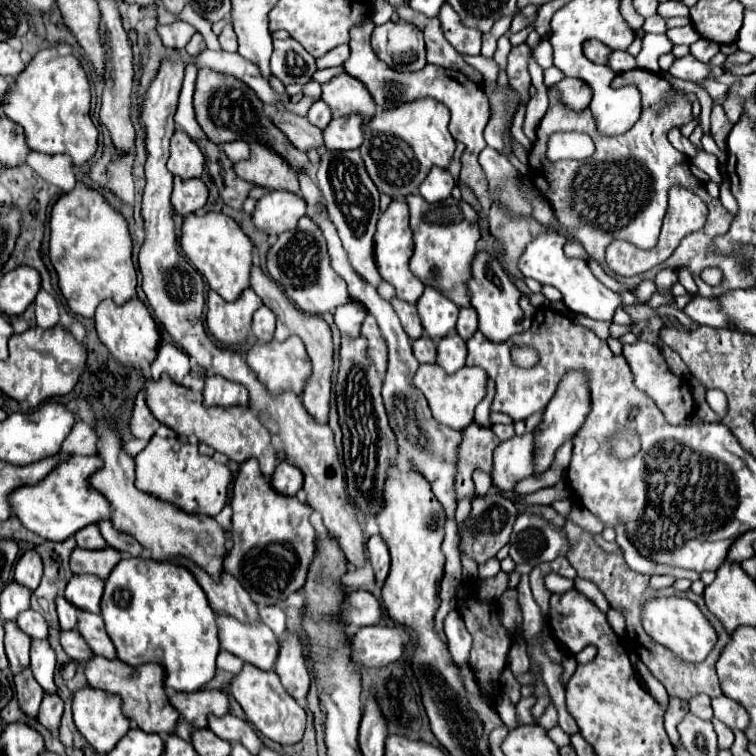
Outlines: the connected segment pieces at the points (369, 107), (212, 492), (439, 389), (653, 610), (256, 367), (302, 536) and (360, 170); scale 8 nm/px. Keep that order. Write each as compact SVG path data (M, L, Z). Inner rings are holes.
M347 72L337 74L329 82L325 82L321 88L323 88L321 100L331 108L333 118L359 112L367 122L375 114L375 102L369 90Z
M153 436L143 452L135 456L137 464L137 488L149 492L161 500L175 504L177 508L191 514L217 516L227 500L227 486L231 472L225 464L217 464L211 456L199 452L197 446L179 442L177 438Z
M421 364L415 374L415 386L427 398L433 418L459 432L461 428L467 428L473 422L473 410L485 398L485 382L487 374L483 368L467 368L467 366L455 374L447 374L437 364Z
M679 596L655 598L655 600L647 602L647 606L643 606L643 628L655 642L669 648L683 662L702 662L718 640L711 622L705 618L705 614L699 610L699 606L695 602L691 602L687 598L679 598Z
M289 336L287 340L279 342L279 340L271 340L265 344L255 344L249 352L247 352L247 364L249 368L255 372L257 380L273 394L273 396L281 396L285 392L293 392L297 396L303 396L305 384L311 378L311 360L305 352L305 344L301 342L301 338L297 336Z
M249 458L241 464L241 470L233 482L233 496L231 496L231 508L233 508L233 528L231 528L231 540L233 548L225 556L225 572L229 570L237 580L241 580L241 586L251 594L257 606L279 606L287 600L289 594L303 588L307 580L309 566L315 556L315 530L309 522L311 506L301 504L295 496L283 496L273 490L273 486L265 480L265 476L259 470L257 460Z
M323 150L319 154L321 160L317 168L317 184L325 198L329 220L335 224L339 232L339 238L343 242L343 248L347 252L353 270L361 278L365 278L371 286L377 288L381 284L381 276L375 268L375 258L373 258L373 234L379 218L379 190L369 178L363 160L359 156L359 150L347 150L347 152Z

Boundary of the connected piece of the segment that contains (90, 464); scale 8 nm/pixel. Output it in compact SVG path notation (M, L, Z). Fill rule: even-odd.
M69 456L67 460L61 460L41 482L35 486L19 486L9 494L9 506L11 512L21 520L21 524L35 532L37 536L51 540L51 542L63 542L69 536L73 536L77 530L89 524L97 524L99 520L111 518L111 504L107 498L91 488L87 484L87 478L101 468L99 456Z

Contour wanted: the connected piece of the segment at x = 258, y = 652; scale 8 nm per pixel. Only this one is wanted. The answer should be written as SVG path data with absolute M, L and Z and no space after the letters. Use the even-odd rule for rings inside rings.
M217 614L217 628L223 650L261 670L273 670L279 642L269 626L265 626L261 620L239 622L233 616Z

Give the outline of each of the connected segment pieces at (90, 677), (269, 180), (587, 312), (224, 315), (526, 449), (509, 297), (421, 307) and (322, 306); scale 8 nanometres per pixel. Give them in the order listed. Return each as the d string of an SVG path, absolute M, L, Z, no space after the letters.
M91 656L87 662L83 662L85 668L85 676L89 686L99 688L103 692L109 694L117 694L123 700L123 714L135 722L141 730L145 732L165 732L171 734L175 724L177 724L177 710L171 708L167 694L165 694L165 686L163 686L163 678L165 672L159 664L141 664L137 668L121 662L121 660L107 660L103 656Z
M251 144L251 156L235 164L235 172L253 186L267 190L287 190L293 194L299 192L297 174L291 168L285 168L281 156L273 156L273 152L269 152L269 148L261 148L261 144Z
M545 230L541 232L535 240L531 240L527 244L527 248L523 250L523 254L519 256L519 270L523 272L525 278L533 278L541 284L549 284L549 286L555 286L561 294L563 294L563 304L575 312L575 314L583 314L583 316L589 316L593 320L605 320L605 322L611 322L613 318L613 312L615 308L621 304L621 298L605 288L595 276L593 272L589 270L587 262L585 260L579 260L579 258L567 258L563 254L563 246L565 246L565 238L559 236L557 232L551 232L551 230Z
M247 288L235 302L225 302L217 292L207 296L207 330L225 348L237 348L251 336L251 318L261 298Z
M533 432L501 442L493 452L491 480L497 490L511 490L515 482L531 476L533 470Z
M477 250L473 262L471 262L471 278L467 280L467 290L471 296L471 306L477 310L479 316L479 330L493 342L509 340L509 336L529 330L531 320L525 320L525 314L519 306L521 292L511 282L511 278L503 272L501 264L489 256L485 250Z
M425 286L423 296L417 300L417 310L423 330L433 340L439 340L455 330L459 308L433 286Z
M303 216L295 230L283 232L277 242L267 252L265 262L267 274L283 286L285 296L303 312L307 314L323 314L333 312L337 306L343 306L349 302L349 294L345 288L345 282L333 272L325 238L321 228L309 218Z

